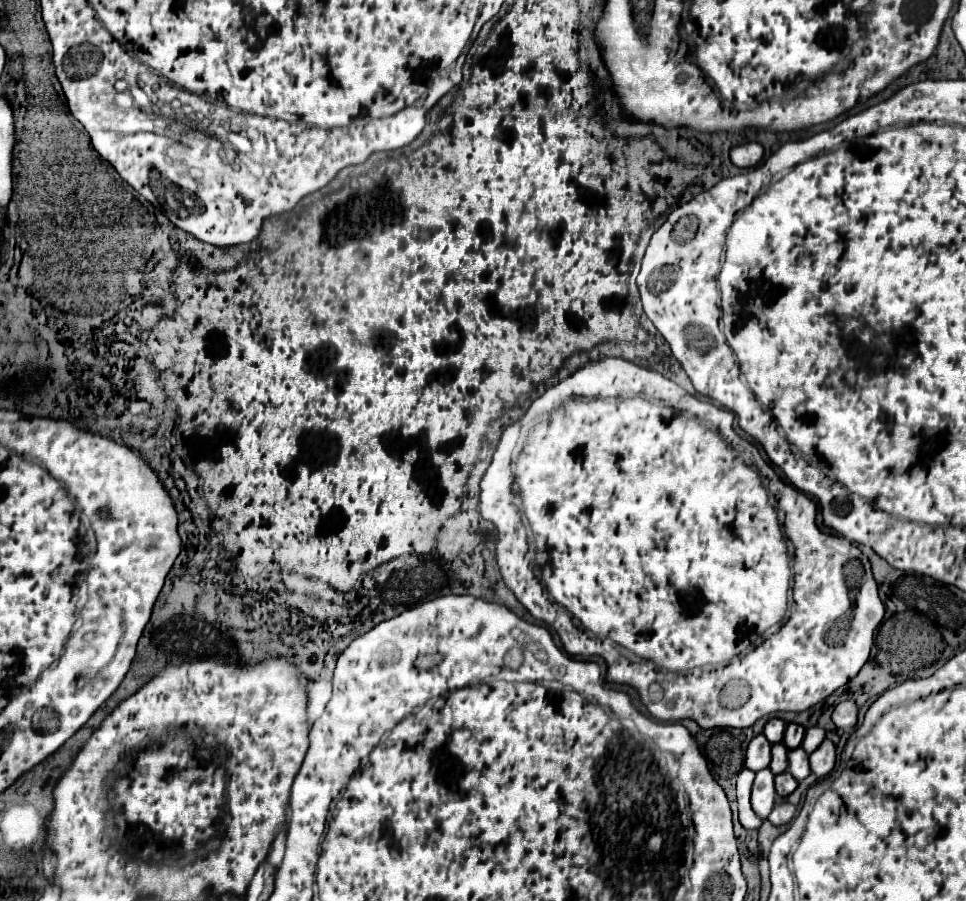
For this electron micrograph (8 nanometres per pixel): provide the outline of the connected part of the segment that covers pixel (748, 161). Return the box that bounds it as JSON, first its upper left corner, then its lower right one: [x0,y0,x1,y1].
[730,142,764,168]

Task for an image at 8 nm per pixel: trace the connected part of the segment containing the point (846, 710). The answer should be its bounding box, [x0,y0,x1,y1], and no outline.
[832,700,858,728]

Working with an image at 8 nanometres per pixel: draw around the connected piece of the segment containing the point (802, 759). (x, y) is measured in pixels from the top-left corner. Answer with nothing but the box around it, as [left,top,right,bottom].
[788,748,810,782]

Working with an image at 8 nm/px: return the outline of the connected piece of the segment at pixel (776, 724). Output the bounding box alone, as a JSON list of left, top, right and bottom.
[764,718,786,744]

